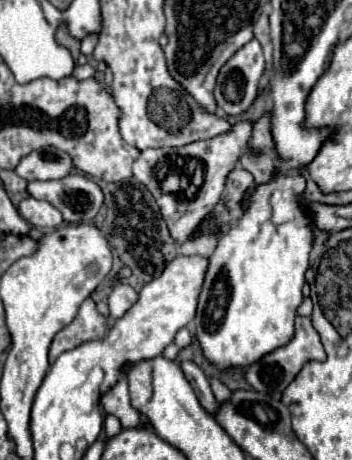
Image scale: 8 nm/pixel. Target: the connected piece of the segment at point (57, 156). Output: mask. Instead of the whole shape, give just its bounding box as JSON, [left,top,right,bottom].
[16,147,74,181]

